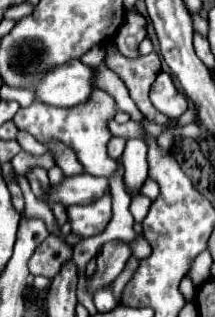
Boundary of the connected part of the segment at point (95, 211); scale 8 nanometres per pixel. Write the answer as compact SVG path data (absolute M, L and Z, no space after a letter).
M107 190L95 204L85 204L85 206L67 206L67 218L71 224L73 234L81 238L97 236L105 230L105 226L111 220L111 192Z

